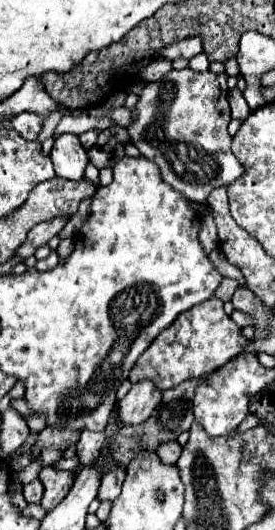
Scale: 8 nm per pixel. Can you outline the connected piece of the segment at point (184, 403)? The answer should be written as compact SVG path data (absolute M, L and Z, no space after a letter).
M207 376L193 378L189 382L181 382L179 386L165 390L161 404L157 406L157 410L151 414L151 418L145 424L121 428L109 442L109 452L113 454L113 460L117 460L121 466L127 466L131 462L131 458L135 458L141 450L155 450L161 442L177 440L177 436L181 432L189 430L191 424L193 424L193 396L195 396L197 386L203 384L205 378Z

